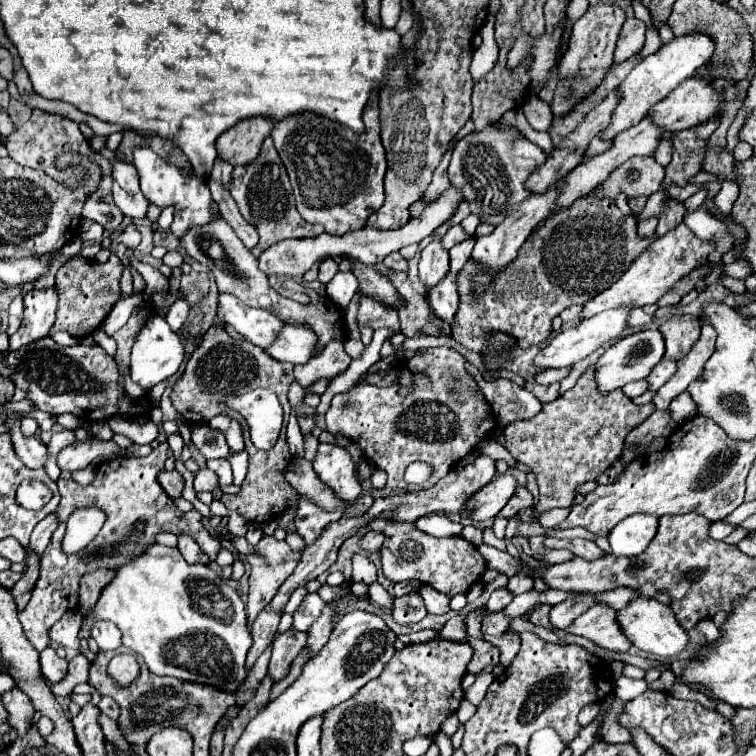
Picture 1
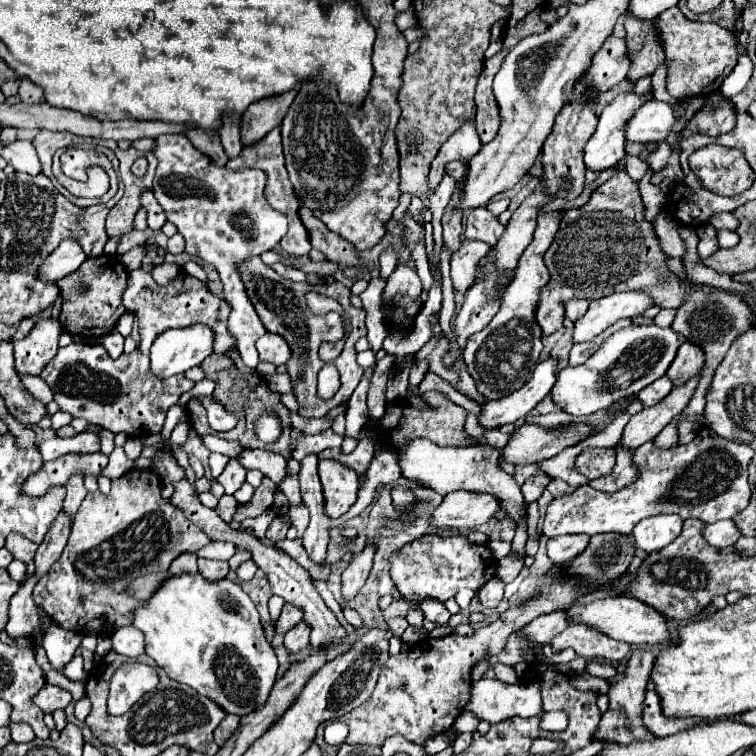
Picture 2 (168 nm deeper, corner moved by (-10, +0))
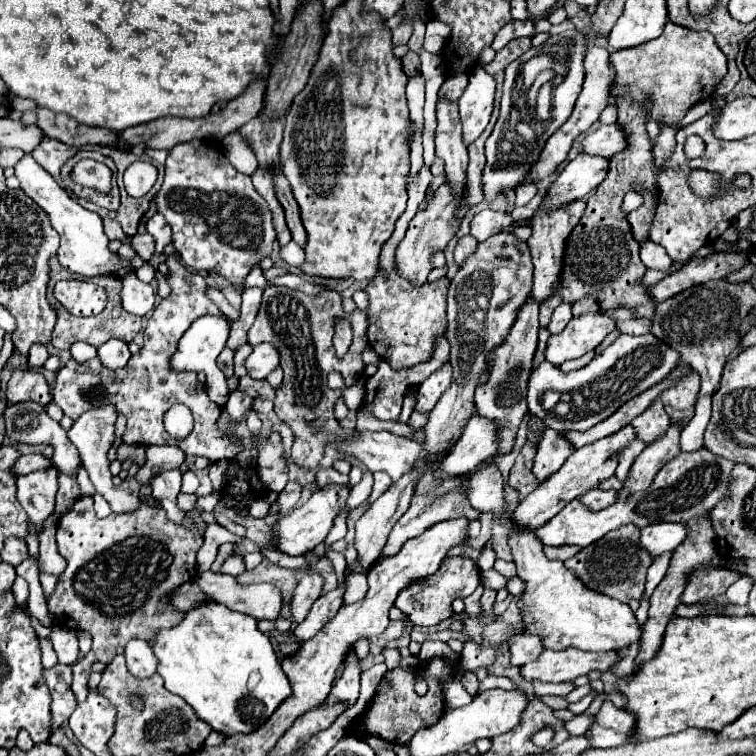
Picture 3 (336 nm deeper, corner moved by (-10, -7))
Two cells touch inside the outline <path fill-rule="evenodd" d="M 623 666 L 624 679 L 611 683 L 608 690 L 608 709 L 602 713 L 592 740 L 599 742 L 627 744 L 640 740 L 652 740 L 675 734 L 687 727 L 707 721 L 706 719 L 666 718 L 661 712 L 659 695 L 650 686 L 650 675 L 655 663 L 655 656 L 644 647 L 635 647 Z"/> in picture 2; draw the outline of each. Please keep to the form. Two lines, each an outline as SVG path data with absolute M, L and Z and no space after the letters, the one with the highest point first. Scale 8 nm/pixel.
M635 647L623 666L624 679L611 683L608 690L608 709L602 713L599 725L596 727L592 740L599 742L627 744L640 740L652 740L655 736L648 733L642 725L643 700L650 686L650 675L655 663L655 656L644 647Z
M647 688L642 708L642 725L648 733L656 738L675 734L680 730L687 730L687 727L696 726L696 724L707 721L706 719L682 719L682 718L666 718L661 712L659 695L655 693L654 688Z

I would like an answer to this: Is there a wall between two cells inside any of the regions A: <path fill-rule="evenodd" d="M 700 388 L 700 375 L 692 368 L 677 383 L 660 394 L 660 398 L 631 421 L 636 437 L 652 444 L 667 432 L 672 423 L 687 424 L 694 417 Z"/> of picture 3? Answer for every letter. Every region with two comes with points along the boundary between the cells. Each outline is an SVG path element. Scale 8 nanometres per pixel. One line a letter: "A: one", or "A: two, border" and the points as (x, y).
A: two, border (658, 399), (664, 410), (673, 422)

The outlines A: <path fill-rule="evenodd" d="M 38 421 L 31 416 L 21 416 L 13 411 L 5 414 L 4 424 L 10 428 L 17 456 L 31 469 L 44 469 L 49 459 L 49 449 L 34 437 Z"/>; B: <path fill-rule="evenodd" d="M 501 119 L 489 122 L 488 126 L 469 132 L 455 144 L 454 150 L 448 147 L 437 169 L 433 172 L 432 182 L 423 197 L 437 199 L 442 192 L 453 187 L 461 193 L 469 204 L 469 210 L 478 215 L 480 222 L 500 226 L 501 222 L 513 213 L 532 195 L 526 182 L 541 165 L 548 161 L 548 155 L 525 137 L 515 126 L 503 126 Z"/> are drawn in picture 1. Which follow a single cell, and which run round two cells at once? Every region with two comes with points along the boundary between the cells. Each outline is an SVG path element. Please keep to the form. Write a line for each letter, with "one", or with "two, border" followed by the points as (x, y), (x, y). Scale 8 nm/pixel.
A: two, border (21, 416), (19, 420), (20, 431), (24, 436), (33, 436)
B: two, border (453, 150), (447, 167), (447, 177), (450, 186)

